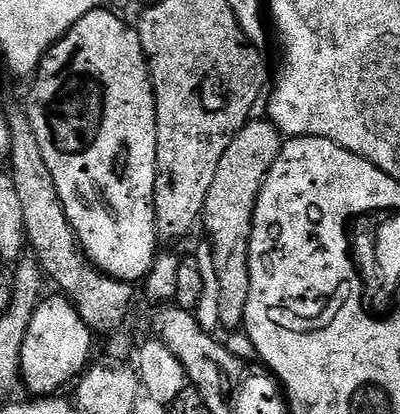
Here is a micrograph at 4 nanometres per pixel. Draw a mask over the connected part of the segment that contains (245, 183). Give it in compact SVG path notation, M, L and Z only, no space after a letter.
M267 118L252 119L236 136L230 138L227 151L224 151L216 176L212 179L212 187L208 191L208 199L204 203L204 211L200 218L201 224L206 224L205 240L210 243L213 262L216 265L217 285L220 286L219 323L223 330L238 331L243 328L248 307L248 287L250 286L250 236L254 226L254 212L260 191L268 179L268 171L272 163L279 157L284 144L283 134Z

